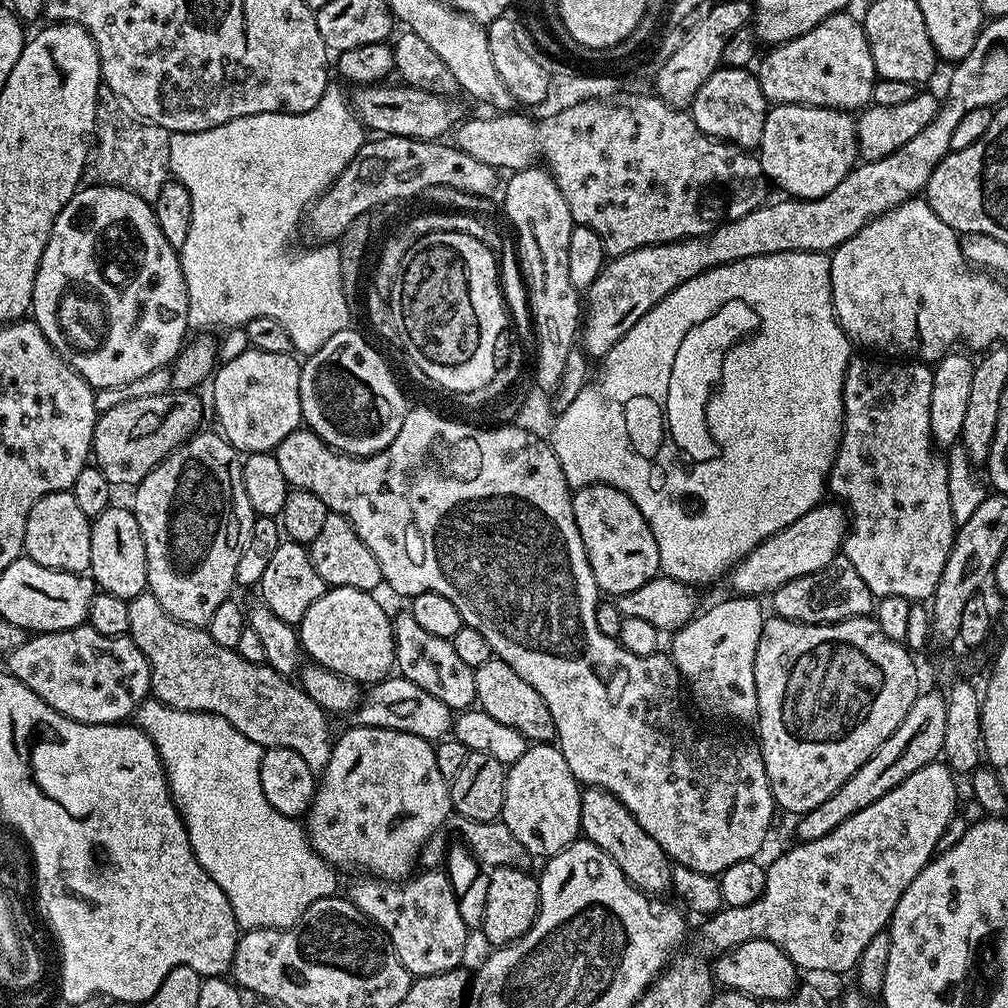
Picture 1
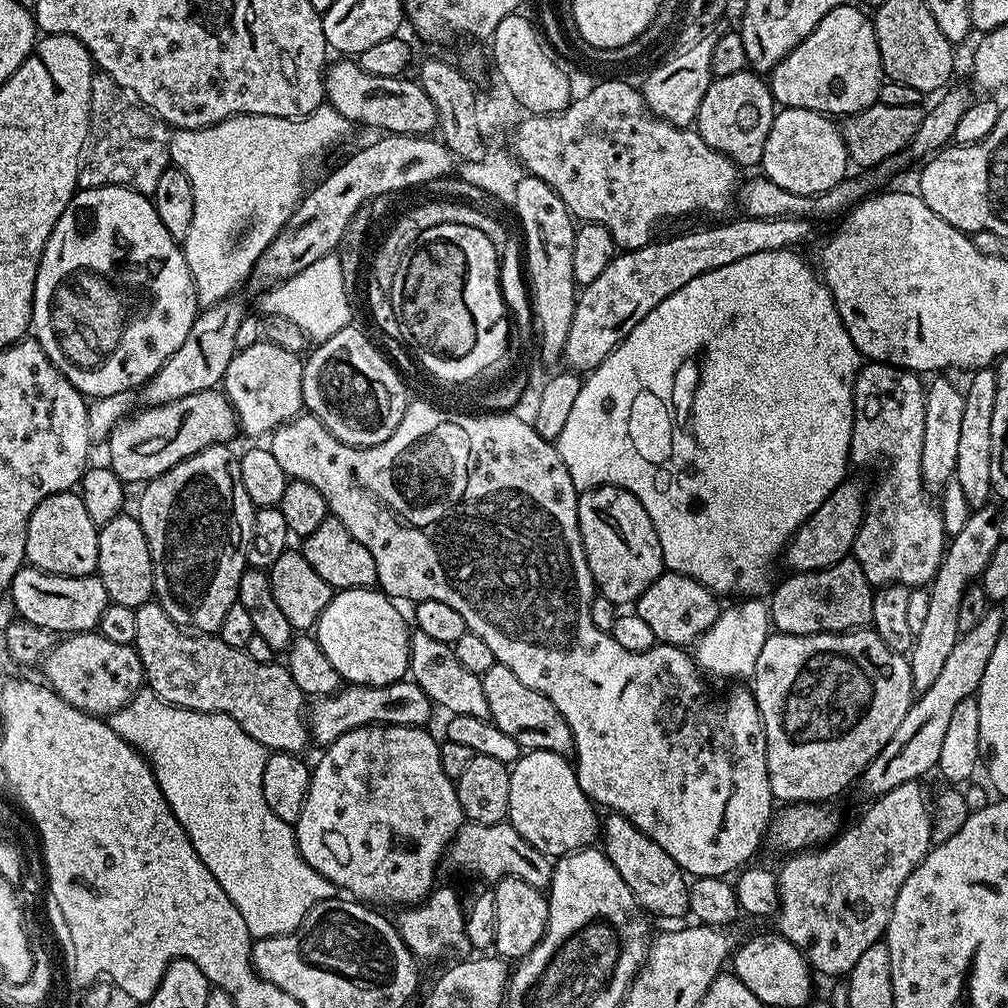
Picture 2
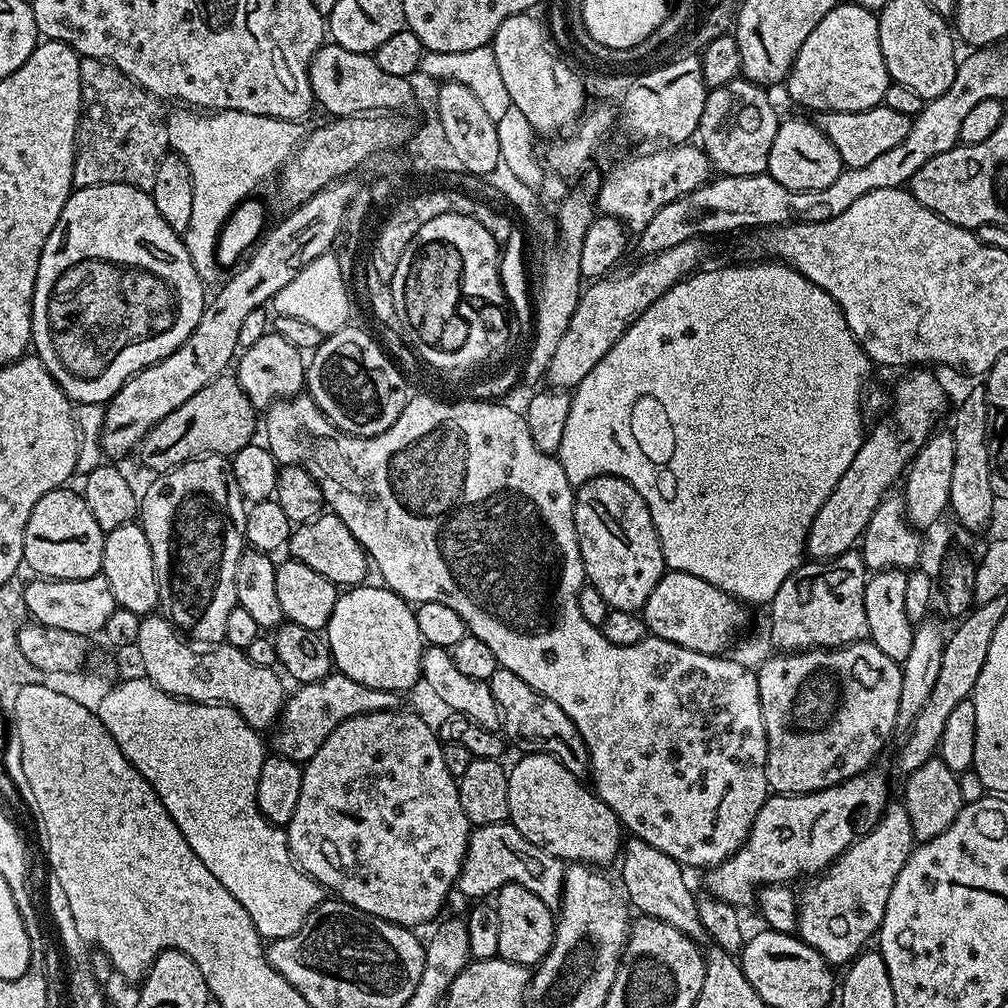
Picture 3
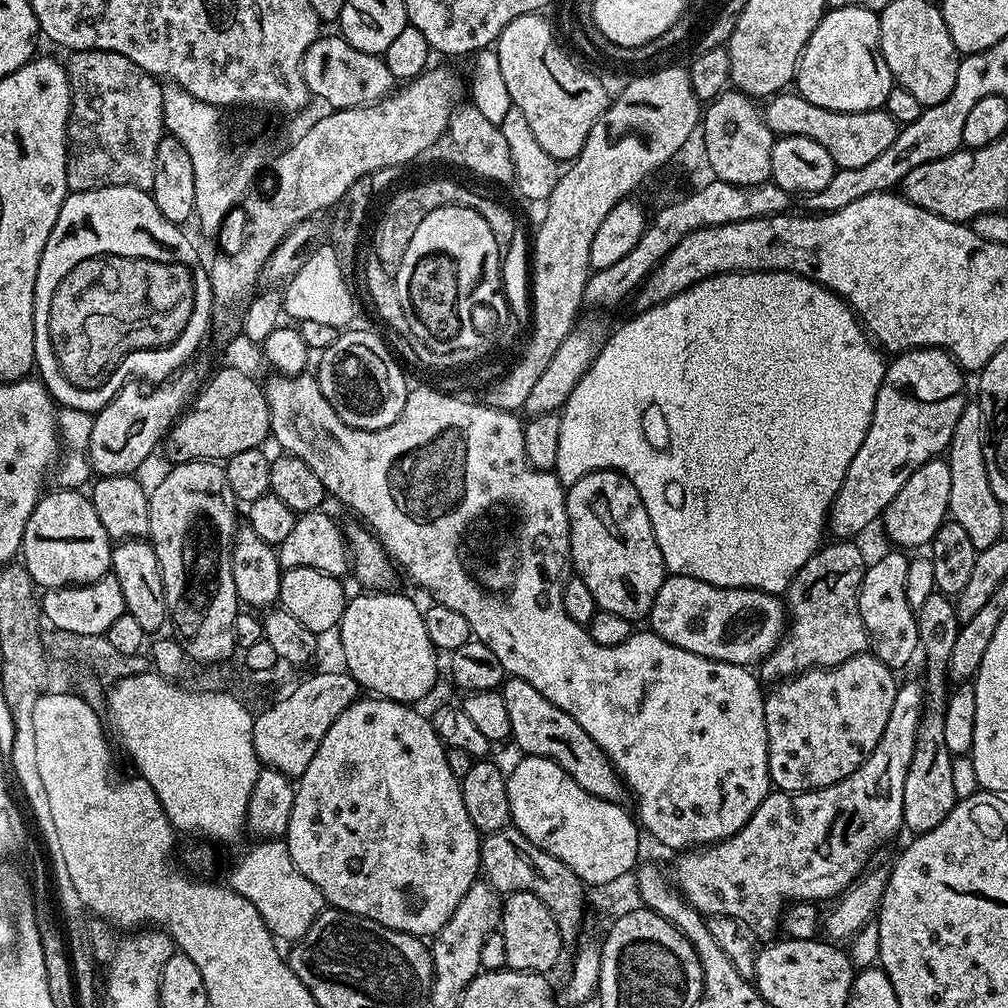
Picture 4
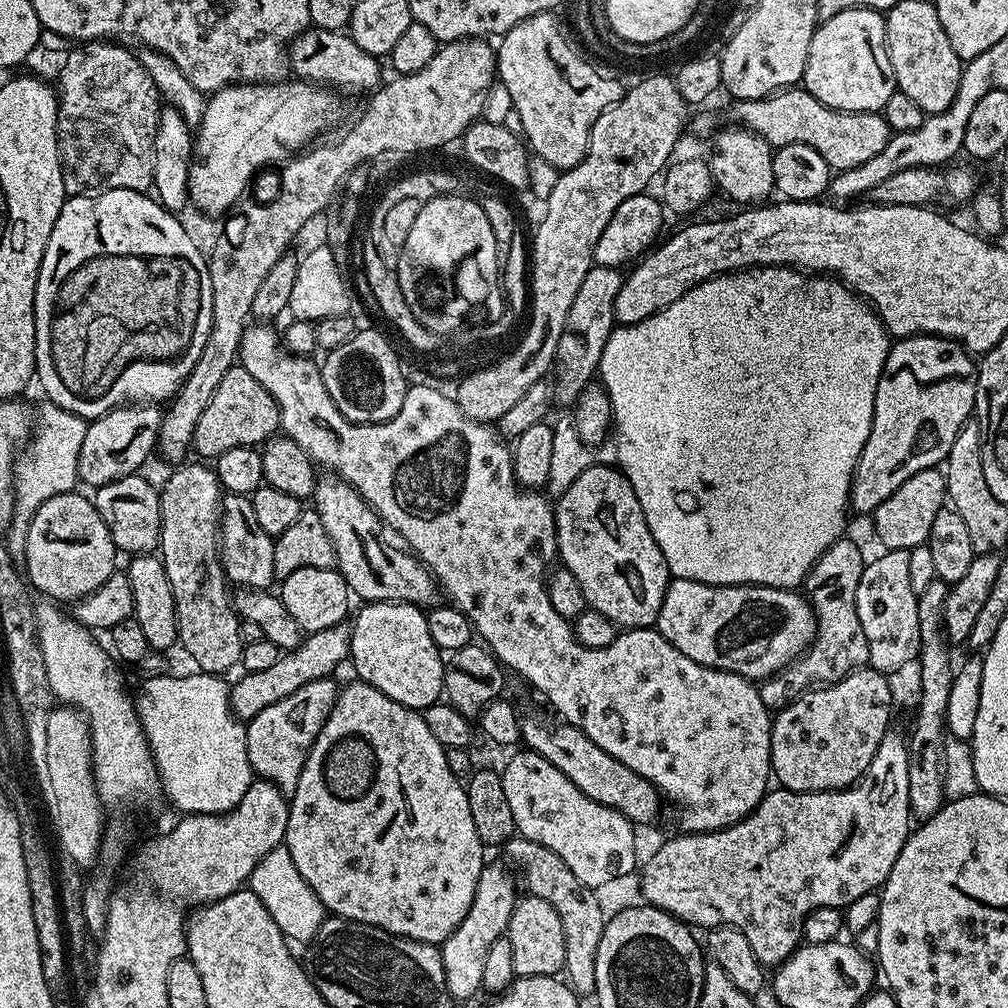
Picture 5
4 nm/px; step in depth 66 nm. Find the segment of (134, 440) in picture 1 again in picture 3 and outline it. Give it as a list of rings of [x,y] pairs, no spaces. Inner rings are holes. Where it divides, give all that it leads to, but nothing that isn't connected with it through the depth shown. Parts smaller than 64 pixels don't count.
[[[225,374],[214,378],[214,382],[202,386],[202,390],[198,390],[198,394],[194,394],[194,398],[189,398],[187,402],[182,402],[182,406],[178,406],[178,410],[166,414],[166,418],[159,420],[146,433],[144,439],[140,441],[138,453],[140,452],[141,462],[146,467],[153,468],[153,473],[163,474],[169,468],[177,468],[178,465],[184,464],[188,460],[194,460],[198,456],[222,456],[231,458],[235,456],[238,450],[242,450],[242,446],[253,443],[255,436],[252,435],[255,432],[257,435],[257,409],[252,407],[250,398],[246,398],[246,394],[240,389],[240,383],[236,381],[235,375]]]

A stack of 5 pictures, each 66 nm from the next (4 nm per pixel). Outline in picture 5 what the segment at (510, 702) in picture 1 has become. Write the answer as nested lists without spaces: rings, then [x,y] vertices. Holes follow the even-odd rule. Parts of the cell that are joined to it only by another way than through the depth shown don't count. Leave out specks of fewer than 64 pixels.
[[[525,715],[520,721],[523,747],[546,758],[546,762],[554,762],[554,766],[558,766],[558,770],[562,770],[562,774],[566,774],[566,778],[570,778],[570,782],[574,782],[574,786],[586,794],[586,798],[618,810],[618,814],[632,821],[633,825],[654,823],[662,803],[660,791],[646,778],[642,778],[642,774],[634,774],[630,766],[606,754],[606,750],[594,743],[581,728],[575,728],[567,722],[555,723],[547,724],[536,716]]]

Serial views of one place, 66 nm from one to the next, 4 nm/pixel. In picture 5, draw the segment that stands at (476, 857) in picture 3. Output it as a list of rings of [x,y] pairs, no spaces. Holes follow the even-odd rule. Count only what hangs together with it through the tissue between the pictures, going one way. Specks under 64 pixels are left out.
[[[515,836],[509,840],[504,851],[509,860],[522,871],[525,888],[531,895],[543,898],[554,907],[562,919],[562,928],[566,935],[566,979],[581,998],[591,997],[596,990],[596,975],[594,962],[598,954],[598,942],[604,933],[606,919],[599,907],[594,889],[580,882],[570,866],[562,861],[558,854],[547,850],[540,843],[530,842],[528,839]]]

